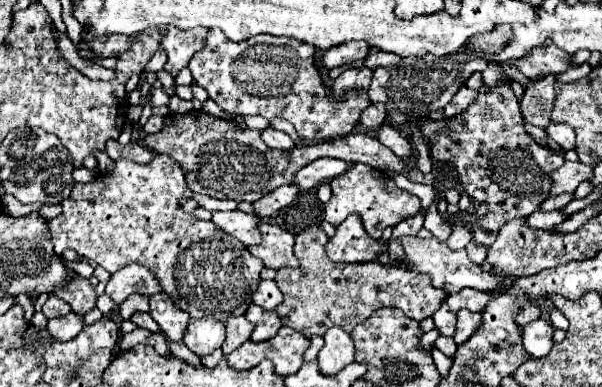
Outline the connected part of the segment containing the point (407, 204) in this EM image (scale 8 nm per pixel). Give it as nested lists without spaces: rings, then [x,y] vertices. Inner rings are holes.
[[[354,164],[344,174],[336,176],[330,182],[330,186],[332,186],[332,198],[324,208],[324,220],[328,220],[332,226],[338,226],[348,214],[358,214],[362,218],[366,232],[376,240],[382,236],[386,226],[396,226],[400,220],[420,210],[418,196],[406,190],[400,190],[388,174],[380,170],[372,170],[372,166]]]

